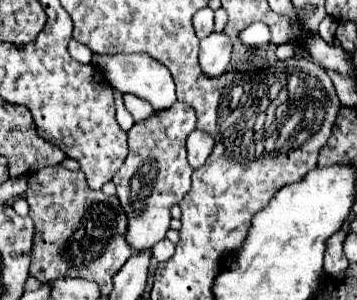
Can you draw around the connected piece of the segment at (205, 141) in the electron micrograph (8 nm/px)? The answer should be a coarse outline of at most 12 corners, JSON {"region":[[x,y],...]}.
{"region":[[208,133],[188,135],[188,163],[194,169],[206,163],[214,147]]}

